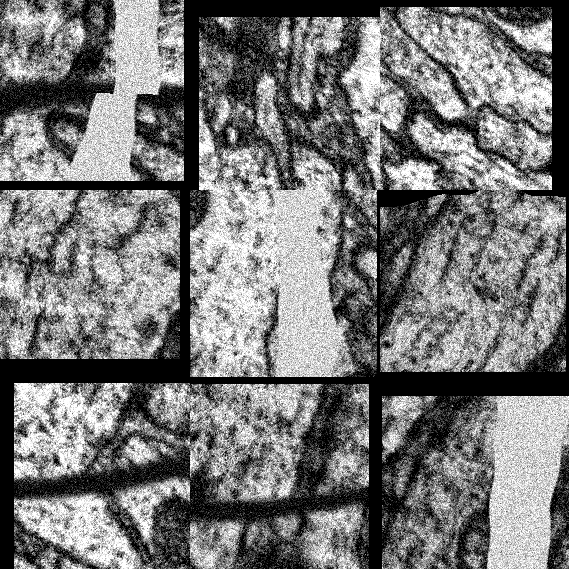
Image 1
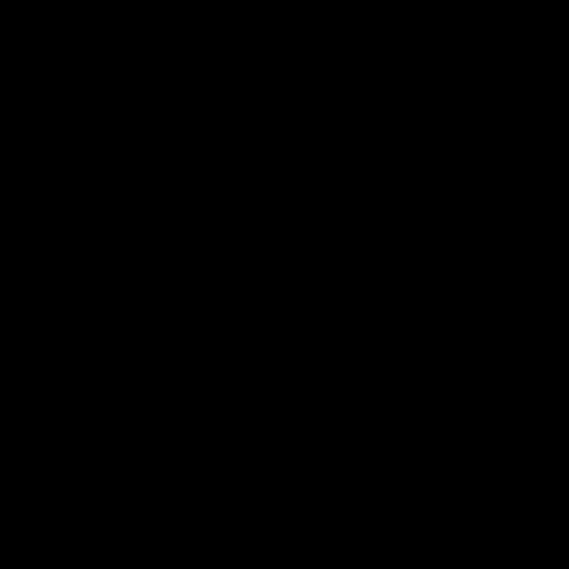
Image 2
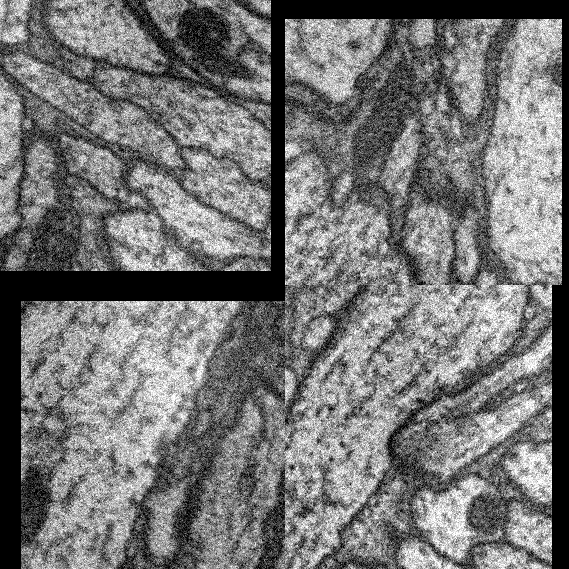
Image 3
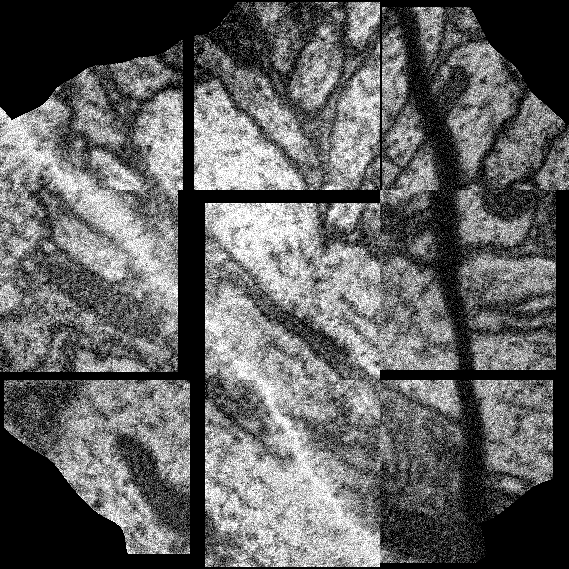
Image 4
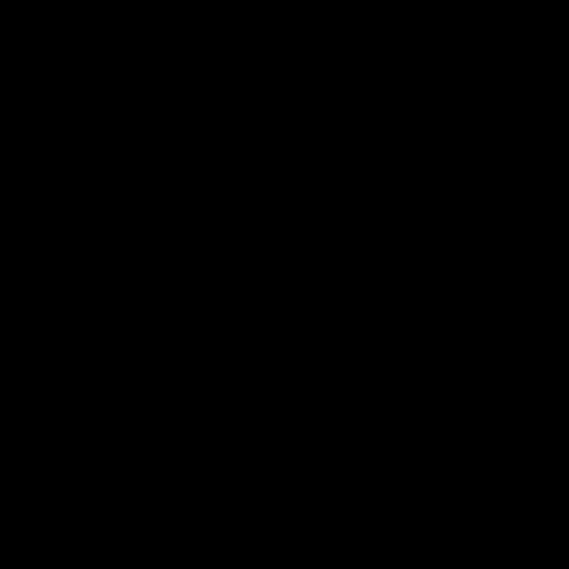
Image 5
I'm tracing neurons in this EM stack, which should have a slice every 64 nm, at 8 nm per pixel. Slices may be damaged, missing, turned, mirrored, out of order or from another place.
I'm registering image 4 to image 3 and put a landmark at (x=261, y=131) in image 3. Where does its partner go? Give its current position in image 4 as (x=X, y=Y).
(x=434, y=30)

